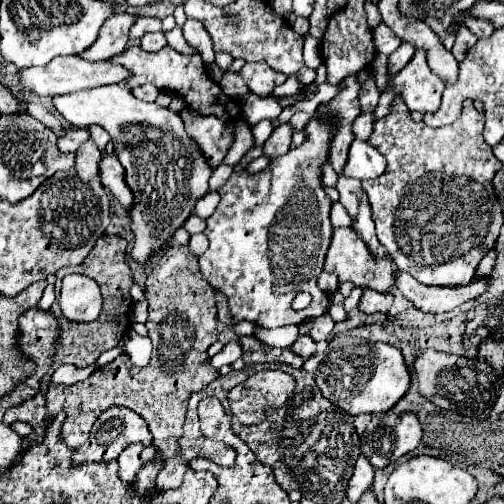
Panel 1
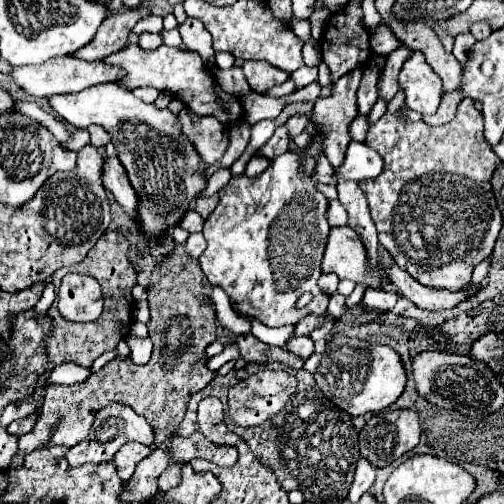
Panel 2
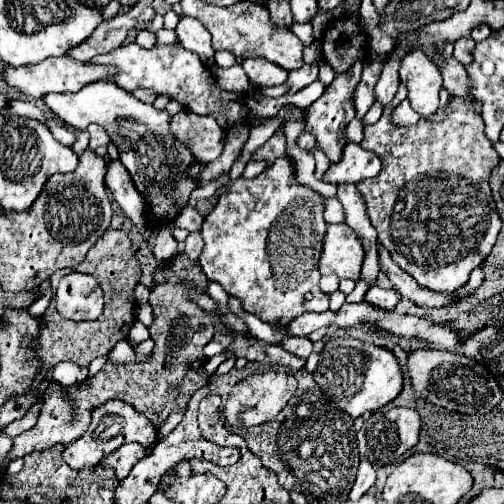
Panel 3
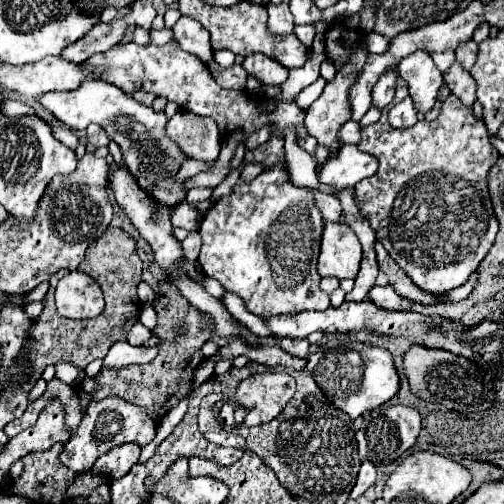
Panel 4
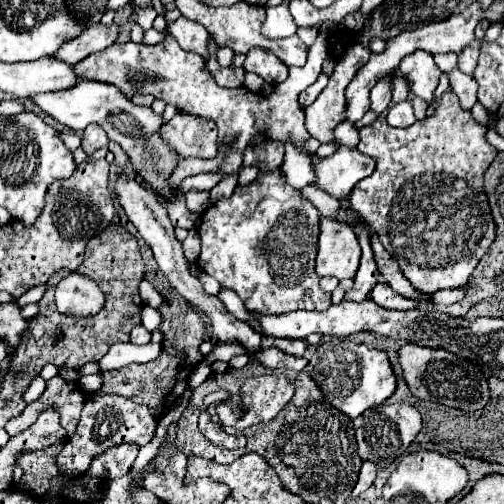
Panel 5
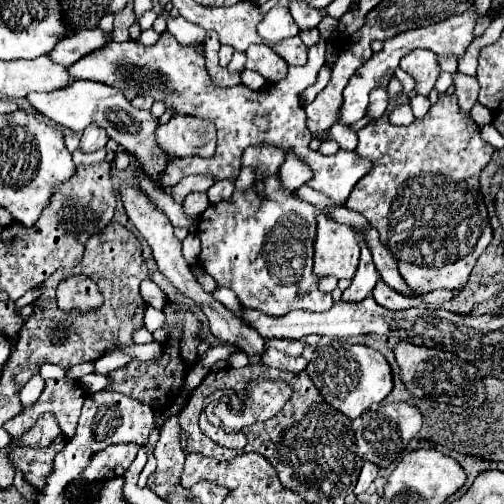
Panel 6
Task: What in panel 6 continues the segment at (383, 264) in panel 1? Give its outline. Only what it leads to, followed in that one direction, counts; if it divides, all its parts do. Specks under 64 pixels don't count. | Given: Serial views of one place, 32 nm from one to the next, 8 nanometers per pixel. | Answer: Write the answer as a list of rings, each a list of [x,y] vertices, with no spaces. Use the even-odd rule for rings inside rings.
[[[326,214],[316,216],[316,238],[314,238],[314,274],[352,278],[358,266],[360,246],[358,236],[352,228],[334,222]]]

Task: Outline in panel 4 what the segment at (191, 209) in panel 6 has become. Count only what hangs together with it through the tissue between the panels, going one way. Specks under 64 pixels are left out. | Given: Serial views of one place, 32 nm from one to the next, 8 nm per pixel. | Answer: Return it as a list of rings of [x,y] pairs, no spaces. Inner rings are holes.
[[[190,188],[186,194],[186,202],[190,204],[190,208],[198,210],[198,204],[204,200],[210,200],[210,194],[212,194],[212,188]]]

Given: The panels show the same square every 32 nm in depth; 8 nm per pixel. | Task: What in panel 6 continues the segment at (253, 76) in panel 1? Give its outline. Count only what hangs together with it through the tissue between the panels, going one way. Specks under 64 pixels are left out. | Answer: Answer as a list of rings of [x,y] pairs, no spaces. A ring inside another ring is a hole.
[[[254,44],[248,48],[248,60],[246,60],[248,70],[256,70],[262,74],[268,82],[278,82],[286,76],[288,64],[284,58],[280,58],[270,46],[264,44]]]

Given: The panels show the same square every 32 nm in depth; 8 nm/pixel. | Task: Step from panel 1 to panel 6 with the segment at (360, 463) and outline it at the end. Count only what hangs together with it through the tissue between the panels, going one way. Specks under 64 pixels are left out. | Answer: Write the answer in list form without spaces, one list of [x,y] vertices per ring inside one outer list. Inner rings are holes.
[[[364,462],[362,472],[360,472],[360,478],[358,478],[358,484],[354,488],[354,494],[360,494],[360,492],[368,490],[368,486],[374,482],[376,474],[378,474],[378,466],[372,464],[372,462]]]

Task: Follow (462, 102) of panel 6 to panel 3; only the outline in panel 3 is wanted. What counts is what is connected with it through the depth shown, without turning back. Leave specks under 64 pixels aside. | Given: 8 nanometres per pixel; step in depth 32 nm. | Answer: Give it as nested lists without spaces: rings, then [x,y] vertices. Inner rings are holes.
[[[450,60],[446,64],[446,68],[442,68],[442,78],[444,78],[444,88],[454,94],[460,96],[464,100],[474,100],[474,96],[468,92],[468,76],[466,76],[466,68],[458,62],[458,60]]]

